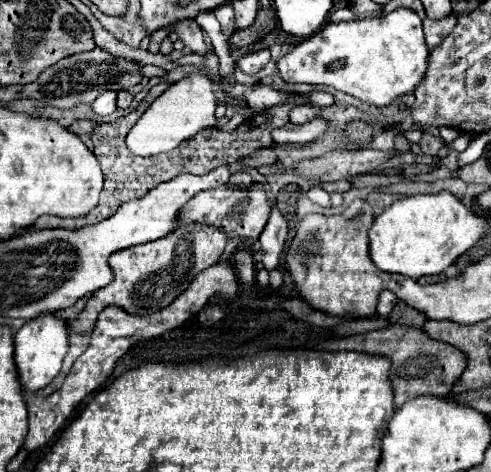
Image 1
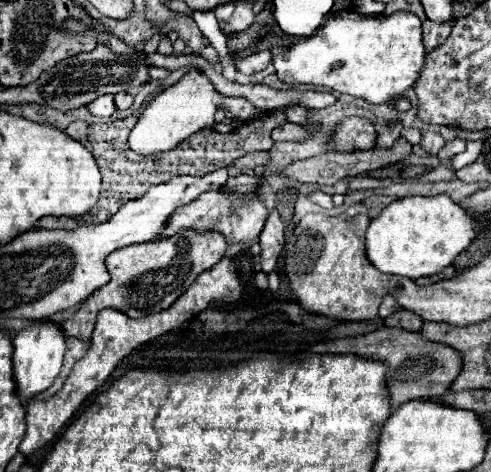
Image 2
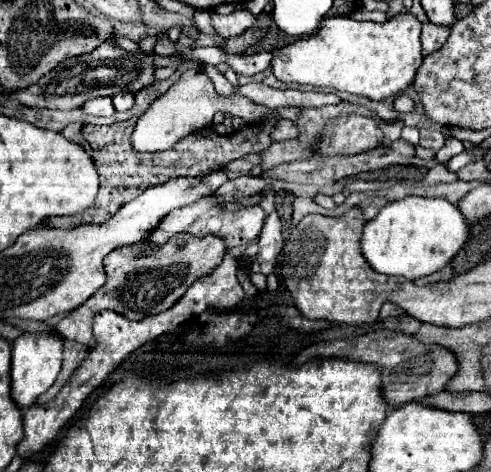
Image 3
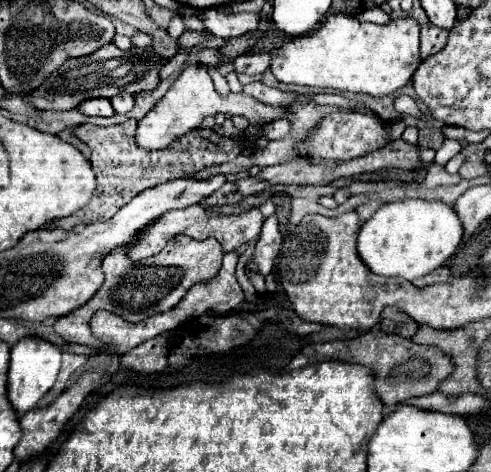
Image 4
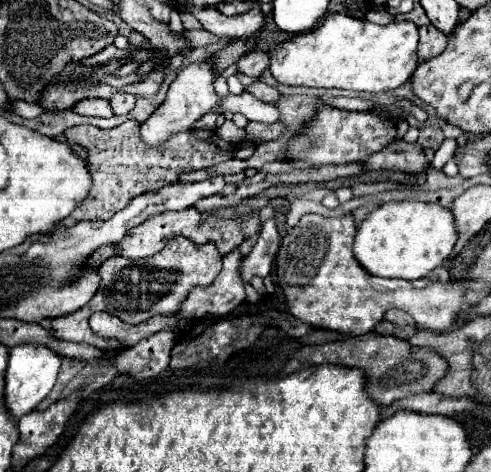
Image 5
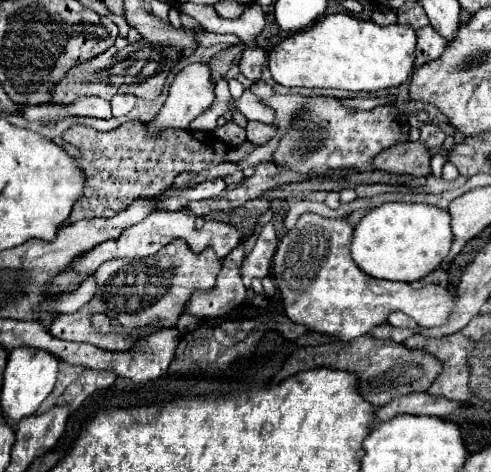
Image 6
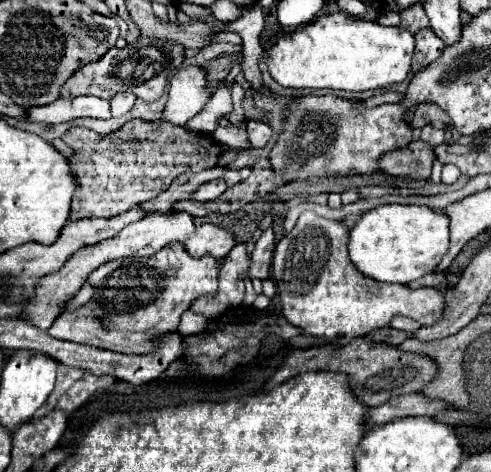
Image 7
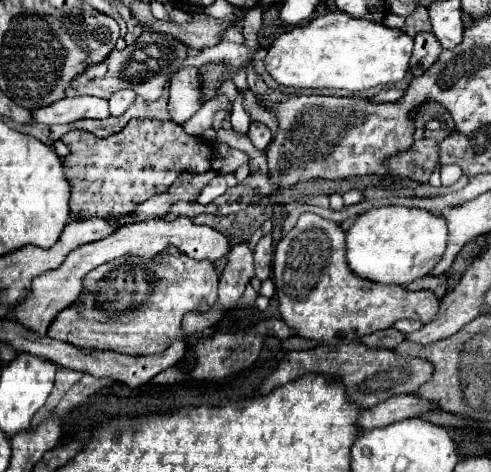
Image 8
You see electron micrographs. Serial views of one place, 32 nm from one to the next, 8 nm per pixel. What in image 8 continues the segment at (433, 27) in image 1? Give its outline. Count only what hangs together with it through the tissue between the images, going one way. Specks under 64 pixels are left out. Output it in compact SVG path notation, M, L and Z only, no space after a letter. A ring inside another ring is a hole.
M418 34L414 40L414 52L410 58L410 70L414 76L422 76L440 56L442 48L434 34Z

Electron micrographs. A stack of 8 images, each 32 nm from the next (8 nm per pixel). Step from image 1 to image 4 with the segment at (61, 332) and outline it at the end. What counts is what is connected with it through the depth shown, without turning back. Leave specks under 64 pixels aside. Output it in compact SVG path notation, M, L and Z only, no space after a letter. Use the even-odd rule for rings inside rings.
M20 340L20 344L10 348L10 368L8 368L8 402L18 416L36 408L40 398L54 386L60 370L62 352L58 344L48 340Z

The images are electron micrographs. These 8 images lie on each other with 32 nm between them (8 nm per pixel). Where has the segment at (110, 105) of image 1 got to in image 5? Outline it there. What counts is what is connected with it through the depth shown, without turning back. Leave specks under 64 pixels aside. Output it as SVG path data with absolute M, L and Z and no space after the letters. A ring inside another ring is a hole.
M100 98L80 100L70 110L76 112L76 114L82 114L82 116L98 116L98 118L110 118L112 116L110 102L108 100L100 100Z

